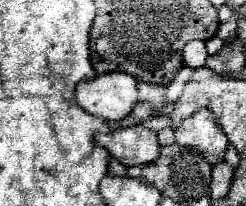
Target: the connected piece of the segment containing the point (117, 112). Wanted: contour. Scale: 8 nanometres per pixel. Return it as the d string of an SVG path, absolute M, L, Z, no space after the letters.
M121 71L99 75L93 81L81 81L75 97L87 113L105 121L121 121L137 105L137 81Z

